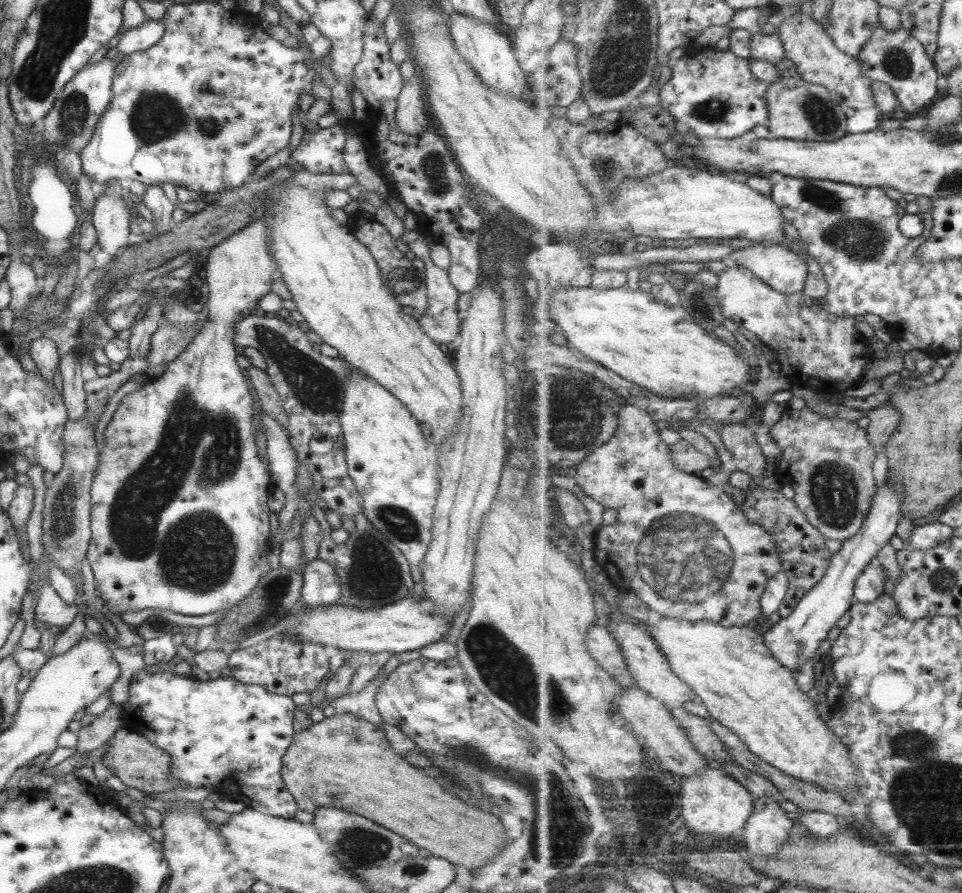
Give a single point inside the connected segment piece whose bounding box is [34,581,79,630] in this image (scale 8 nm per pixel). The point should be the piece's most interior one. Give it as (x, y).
(49, 608)

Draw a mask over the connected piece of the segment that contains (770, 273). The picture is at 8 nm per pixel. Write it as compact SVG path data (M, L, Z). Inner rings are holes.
M788 244L755 245L733 250L729 260L754 272L771 288L799 294L807 282L807 262Z

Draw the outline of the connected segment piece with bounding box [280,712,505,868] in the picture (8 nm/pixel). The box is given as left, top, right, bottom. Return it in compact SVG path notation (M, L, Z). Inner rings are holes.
M349 712L334 713L302 732L293 733L280 767L282 781L294 798L297 809L312 813L319 807L335 807L352 812L407 838L437 858L449 860L451 864L481 868L505 846L503 828L499 830L499 820L495 816L459 802L455 796L437 786L433 779L427 778L424 772L398 756L385 739L383 730Z

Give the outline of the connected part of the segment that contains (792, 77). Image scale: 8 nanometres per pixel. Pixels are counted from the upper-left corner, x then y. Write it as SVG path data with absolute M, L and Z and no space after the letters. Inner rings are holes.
M783 59L776 65L779 69L780 77L772 82L771 87L768 88L768 95L766 96L769 116L771 116L767 128L771 137L777 139L827 142L843 139L845 135L849 134L847 133L849 132L848 113L844 111L845 106L836 103L832 93L826 86L803 80L799 67L792 60Z

